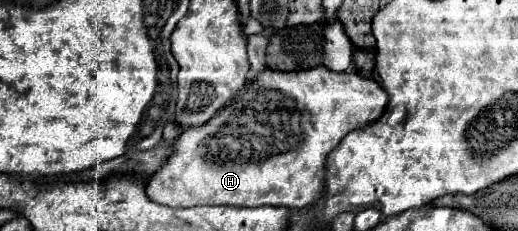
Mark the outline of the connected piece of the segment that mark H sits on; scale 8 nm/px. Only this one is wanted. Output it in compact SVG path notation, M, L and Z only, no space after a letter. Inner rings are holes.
M326 66L282 72L264 68L246 86L242 98L218 110L208 122L184 130L172 146L166 162L148 178L146 194L170 208L192 206L284 206L298 210L316 202L324 192L326 156L340 140L376 118L386 108L386 92L370 80L350 72L334 72Z

